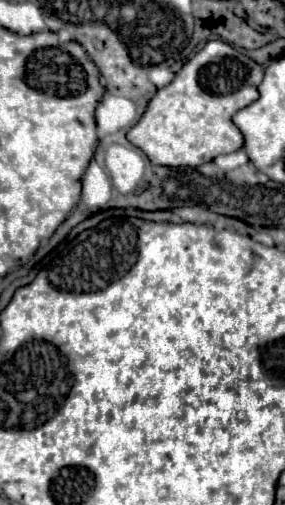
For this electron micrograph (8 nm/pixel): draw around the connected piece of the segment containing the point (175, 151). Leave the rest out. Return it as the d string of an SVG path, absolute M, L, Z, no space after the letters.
M211 40L177 72L175 80L169 86L157 90L141 120L127 132L127 138L131 144L141 148L153 164L161 164L161 166L195 168L215 160L217 156L237 152L239 148L243 148L245 140L241 136L241 130L233 124L231 118L237 110L249 106L259 98L259 84L263 76L265 70L261 64L257 64L255 60L251 60L249 56L235 50L231 44L223 40Z

